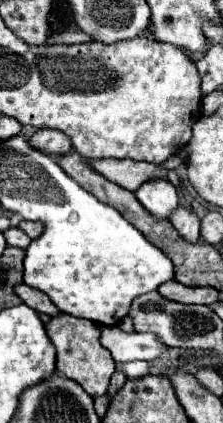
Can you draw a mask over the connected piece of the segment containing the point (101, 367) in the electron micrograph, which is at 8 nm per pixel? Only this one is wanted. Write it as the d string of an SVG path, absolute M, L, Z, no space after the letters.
M47 330L47 336L57 348L57 372L79 382L83 390L93 398L103 396L115 372L115 362L113 356L107 352L107 348L101 346L99 338L67 338L67 334L51 334L51 330Z

